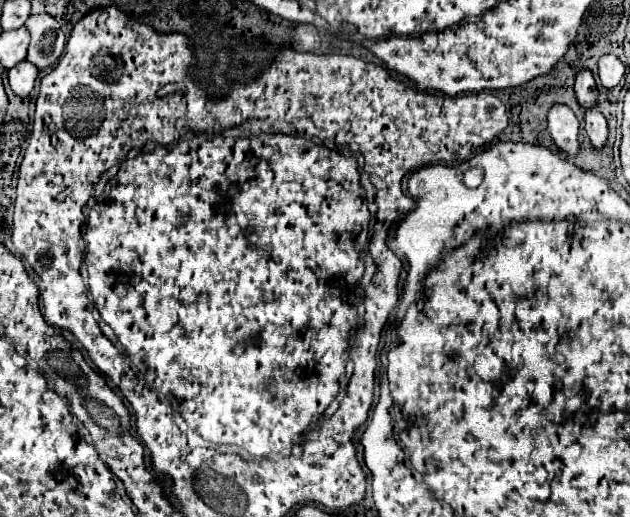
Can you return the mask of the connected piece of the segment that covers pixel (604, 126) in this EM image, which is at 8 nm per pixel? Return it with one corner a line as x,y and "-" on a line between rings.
598,107
592,111
586,111
584,115
586,115
584,117
586,119
586,133
588,133
592,145
596,149
604,149
606,141
608,141
608,123
606,123
604,115
598,111

